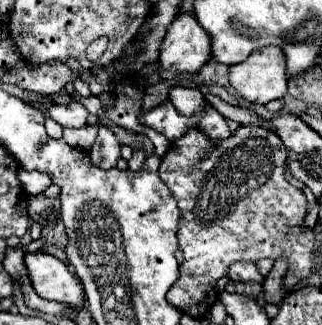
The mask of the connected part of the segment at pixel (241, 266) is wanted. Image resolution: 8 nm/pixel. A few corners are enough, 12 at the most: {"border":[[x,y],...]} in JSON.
{"border":[[234,263],[232,281],[262,281],[254,263]]}

